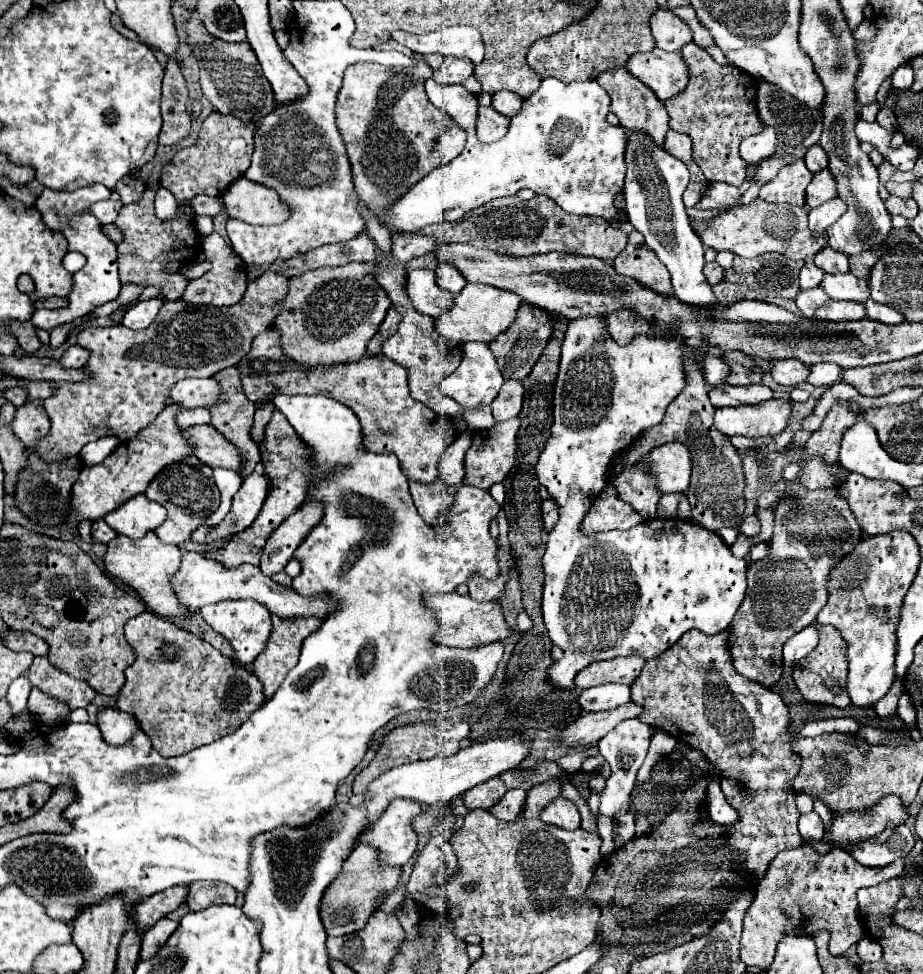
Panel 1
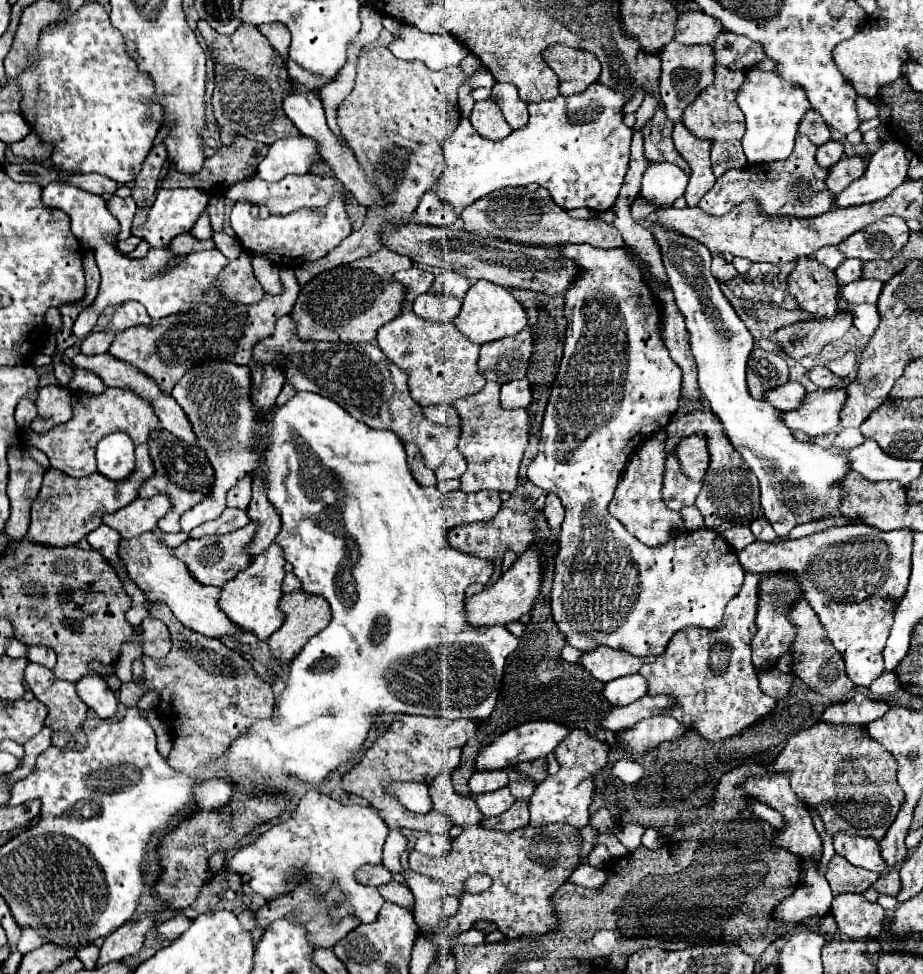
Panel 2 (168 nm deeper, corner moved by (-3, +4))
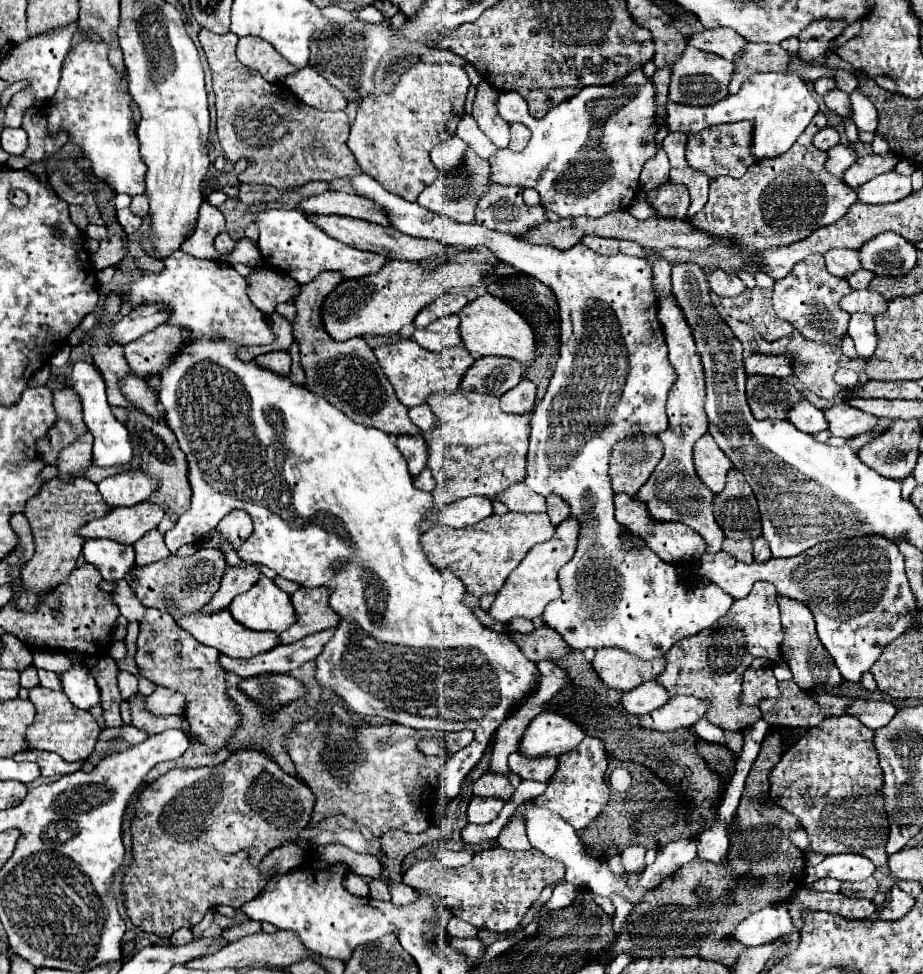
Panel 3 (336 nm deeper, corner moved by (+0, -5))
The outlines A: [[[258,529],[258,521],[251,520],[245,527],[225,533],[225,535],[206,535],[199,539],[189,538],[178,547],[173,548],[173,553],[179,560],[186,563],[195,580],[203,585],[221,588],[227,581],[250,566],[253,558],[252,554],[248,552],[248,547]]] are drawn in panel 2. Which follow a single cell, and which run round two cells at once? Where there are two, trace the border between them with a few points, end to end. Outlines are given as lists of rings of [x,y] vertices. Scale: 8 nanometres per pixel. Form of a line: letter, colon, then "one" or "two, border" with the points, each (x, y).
A: one

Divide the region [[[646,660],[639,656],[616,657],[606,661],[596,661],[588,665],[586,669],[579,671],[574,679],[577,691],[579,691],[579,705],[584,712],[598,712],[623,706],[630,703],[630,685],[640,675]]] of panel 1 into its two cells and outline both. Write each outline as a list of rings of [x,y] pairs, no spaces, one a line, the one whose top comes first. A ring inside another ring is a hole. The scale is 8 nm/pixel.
[[[639,656],[616,657],[606,661],[596,661],[586,669],[579,671],[574,679],[577,691],[606,685],[606,683],[619,683],[631,685],[640,675],[646,660]]]
[[[606,683],[606,685],[580,690],[578,699],[584,712],[615,709],[630,701],[632,701],[630,686],[619,683]]]

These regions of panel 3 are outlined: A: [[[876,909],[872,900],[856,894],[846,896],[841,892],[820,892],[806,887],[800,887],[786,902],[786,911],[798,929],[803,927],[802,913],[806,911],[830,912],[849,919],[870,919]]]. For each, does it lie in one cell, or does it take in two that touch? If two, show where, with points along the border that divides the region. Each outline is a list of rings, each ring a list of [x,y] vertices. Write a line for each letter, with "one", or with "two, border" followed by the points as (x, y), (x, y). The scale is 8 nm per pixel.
A: one

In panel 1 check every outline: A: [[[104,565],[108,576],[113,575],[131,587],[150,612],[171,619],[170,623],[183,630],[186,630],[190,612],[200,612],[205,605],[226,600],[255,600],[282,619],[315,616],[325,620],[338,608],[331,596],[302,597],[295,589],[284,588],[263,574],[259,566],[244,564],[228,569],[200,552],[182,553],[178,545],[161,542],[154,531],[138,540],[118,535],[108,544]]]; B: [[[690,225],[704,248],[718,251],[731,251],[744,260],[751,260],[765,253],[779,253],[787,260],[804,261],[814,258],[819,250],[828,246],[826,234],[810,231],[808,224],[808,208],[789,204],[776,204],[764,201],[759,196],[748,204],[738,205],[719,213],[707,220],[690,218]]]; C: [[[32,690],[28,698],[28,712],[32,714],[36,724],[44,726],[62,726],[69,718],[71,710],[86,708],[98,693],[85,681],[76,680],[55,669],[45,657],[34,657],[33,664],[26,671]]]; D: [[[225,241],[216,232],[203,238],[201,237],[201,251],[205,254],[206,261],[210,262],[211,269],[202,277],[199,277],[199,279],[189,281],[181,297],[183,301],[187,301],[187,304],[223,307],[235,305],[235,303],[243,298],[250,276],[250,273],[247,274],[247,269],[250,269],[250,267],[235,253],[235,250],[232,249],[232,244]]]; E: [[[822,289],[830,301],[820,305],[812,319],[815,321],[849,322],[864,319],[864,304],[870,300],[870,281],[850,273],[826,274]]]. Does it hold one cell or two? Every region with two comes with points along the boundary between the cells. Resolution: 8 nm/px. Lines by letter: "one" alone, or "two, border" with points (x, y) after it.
A: two, border (182, 553), (180, 565), (172, 577), (171, 583), (177, 598), (190, 611)
B: one
C: two, border (32, 688), (36, 687), (45, 695), (63, 703), (70, 710)
D: one
E: two, border (830, 300), (852, 300), (863, 304)

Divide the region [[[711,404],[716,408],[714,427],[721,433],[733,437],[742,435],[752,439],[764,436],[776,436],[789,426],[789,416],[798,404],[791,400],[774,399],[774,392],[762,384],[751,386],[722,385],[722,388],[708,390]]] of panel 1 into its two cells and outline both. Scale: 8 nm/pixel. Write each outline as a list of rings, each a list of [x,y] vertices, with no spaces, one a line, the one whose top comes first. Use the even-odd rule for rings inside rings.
[[[762,384],[751,386],[722,385],[722,388],[708,390],[709,399],[715,408],[724,406],[756,405],[773,399],[774,392]]]
[[[773,398],[756,405],[719,407],[714,414],[714,427],[728,437],[776,436],[789,426],[789,416],[797,405],[791,400]]]

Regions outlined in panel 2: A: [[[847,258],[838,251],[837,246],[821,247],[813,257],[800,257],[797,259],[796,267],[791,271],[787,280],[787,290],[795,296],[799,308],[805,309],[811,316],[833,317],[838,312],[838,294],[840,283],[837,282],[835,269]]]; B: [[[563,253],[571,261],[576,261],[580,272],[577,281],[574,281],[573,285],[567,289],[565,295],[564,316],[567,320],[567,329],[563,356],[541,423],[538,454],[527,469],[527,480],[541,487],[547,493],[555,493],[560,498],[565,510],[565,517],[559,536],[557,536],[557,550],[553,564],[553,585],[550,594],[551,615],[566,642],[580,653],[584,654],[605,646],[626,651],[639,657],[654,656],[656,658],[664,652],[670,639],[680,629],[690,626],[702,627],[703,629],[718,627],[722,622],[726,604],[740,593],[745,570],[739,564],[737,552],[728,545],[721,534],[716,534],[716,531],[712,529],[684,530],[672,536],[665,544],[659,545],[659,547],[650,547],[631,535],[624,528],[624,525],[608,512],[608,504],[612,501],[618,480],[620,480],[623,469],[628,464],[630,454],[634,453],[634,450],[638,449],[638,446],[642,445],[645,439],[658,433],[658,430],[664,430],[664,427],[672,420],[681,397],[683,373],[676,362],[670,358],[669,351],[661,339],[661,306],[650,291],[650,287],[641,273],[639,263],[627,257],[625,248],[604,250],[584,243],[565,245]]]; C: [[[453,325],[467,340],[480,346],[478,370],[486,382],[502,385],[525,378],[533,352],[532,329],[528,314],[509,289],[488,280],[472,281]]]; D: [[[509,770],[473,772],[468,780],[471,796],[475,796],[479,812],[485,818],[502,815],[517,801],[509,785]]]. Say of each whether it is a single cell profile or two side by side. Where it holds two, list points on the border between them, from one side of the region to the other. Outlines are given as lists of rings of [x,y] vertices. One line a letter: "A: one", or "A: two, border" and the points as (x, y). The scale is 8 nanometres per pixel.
A: two, border (811, 257), (823, 264), (834, 271)
B: one
C: two, border (527, 324), (520, 331), (510, 336), (490, 340), (480, 346)
D: two, border (506, 786), (490, 792), (475, 796)

